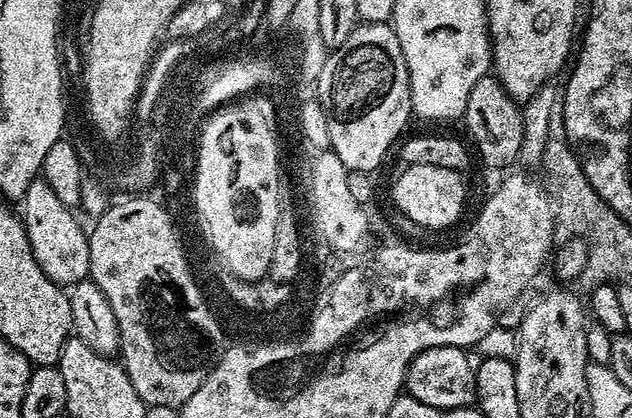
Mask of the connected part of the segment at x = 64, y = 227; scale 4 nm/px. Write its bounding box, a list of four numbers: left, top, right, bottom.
[22,180,90,288]

